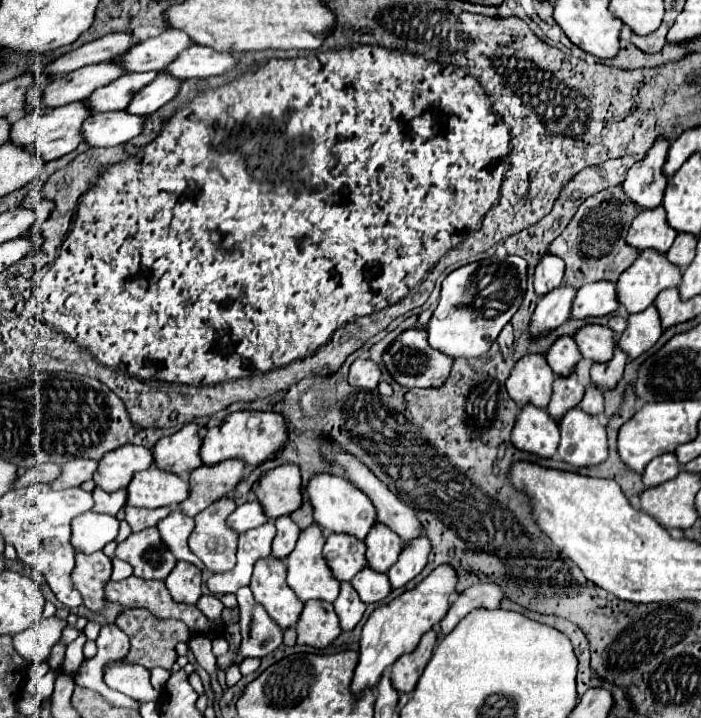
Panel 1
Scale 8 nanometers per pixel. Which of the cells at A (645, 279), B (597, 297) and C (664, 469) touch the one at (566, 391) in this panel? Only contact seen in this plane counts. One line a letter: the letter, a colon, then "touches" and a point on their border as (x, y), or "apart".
A: apart
B: apart
C: apart

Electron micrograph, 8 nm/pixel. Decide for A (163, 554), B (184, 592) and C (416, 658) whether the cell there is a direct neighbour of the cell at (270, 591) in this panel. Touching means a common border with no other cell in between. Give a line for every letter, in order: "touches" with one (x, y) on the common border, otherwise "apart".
A: apart
B: apart
C: apart

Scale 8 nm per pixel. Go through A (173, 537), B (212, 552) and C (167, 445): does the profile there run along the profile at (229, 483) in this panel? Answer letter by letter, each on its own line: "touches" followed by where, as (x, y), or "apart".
A: touches (184, 512)
B: touches (210, 504)
C: touches (194, 469)

